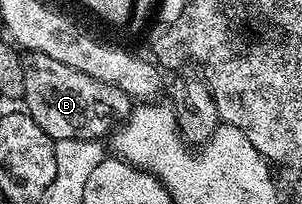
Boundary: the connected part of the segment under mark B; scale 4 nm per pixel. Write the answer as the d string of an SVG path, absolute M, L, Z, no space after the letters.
M26 53L22 58L24 67L24 102L25 112L30 114L36 123L55 141L64 139L80 139L81 141L96 141L106 139L113 134L115 128L125 118L129 117L132 108L132 98L120 87L112 83L102 83L100 79L94 79L92 75L86 75L84 71L78 71L76 67L70 67L68 63L60 63L57 59L51 59L49 55L39 53Z

